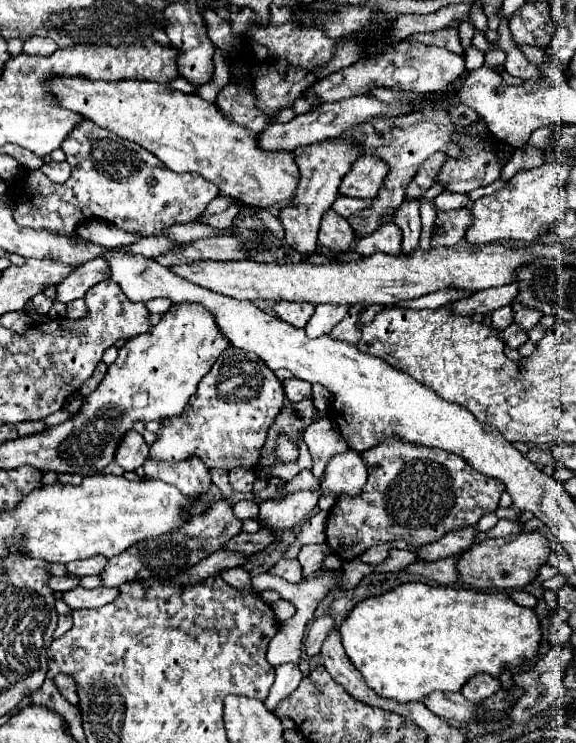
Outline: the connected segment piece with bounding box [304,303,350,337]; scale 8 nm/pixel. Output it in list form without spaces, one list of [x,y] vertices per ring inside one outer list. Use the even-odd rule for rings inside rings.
[[[316,305],[316,313],[312,315],[312,319],[306,323],[304,331],[308,337],[320,337],[332,331],[332,327],[336,323],[340,323],[344,319],[344,315],[348,313],[350,307],[344,305]]]

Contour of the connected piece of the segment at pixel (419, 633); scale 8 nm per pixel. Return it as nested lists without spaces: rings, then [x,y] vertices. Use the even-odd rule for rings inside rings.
[[[404,583],[404,585],[400,585],[400,587],[396,587],[388,593],[382,593],[378,597],[370,597],[366,601],[360,601],[350,611],[350,615],[344,619],[344,623],[340,625],[340,633],[344,633],[342,643],[344,643],[344,649],[350,657],[350,661],[360,669],[368,687],[374,689],[376,695],[394,699],[398,703],[424,701],[424,697],[428,697],[428,693],[432,693],[432,691],[460,691],[464,687],[464,683],[470,677],[474,677],[476,673],[488,673],[492,677],[500,677],[504,669],[510,669],[514,675],[530,671],[534,667],[534,661],[536,661],[536,655],[538,655],[538,649],[540,649],[540,643],[542,643],[542,627],[540,627],[538,615],[534,613],[534,609],[514,603],[510,595],[506,595],[506,593],[480,593],[480,591],[472,591],[472,589],[454,589],[454,587],[426,585],[426,583]]]

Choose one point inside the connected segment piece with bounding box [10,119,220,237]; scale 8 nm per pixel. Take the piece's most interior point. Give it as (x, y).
(112, 179)

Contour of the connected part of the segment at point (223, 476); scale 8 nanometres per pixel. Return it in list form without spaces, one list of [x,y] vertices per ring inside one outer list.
[[[210,469],[210,477],[212,477],[212,483],[220,487],[220,491],[224,493],[224,497],[232,495],[232,487],[228,483],[228,473],[224,469]]]

